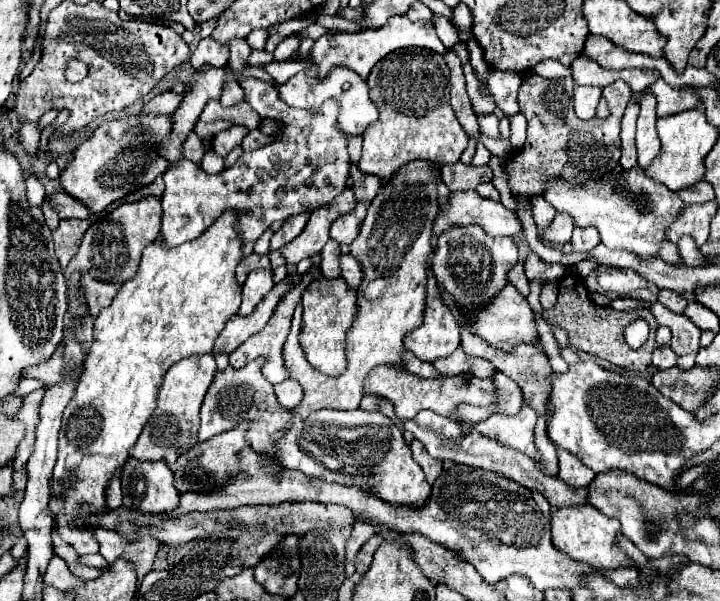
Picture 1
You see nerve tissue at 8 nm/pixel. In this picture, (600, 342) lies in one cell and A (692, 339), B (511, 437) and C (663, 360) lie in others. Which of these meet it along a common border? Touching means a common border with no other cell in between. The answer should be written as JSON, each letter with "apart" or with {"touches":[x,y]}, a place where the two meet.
{"A":{"touches":[653,316]},"B":"apart","C":{"touches":[652,353]}}

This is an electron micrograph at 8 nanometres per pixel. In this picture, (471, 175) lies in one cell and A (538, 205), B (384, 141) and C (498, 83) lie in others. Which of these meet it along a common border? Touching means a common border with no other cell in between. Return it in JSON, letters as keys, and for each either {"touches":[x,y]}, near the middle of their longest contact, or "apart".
{"A":"apart","B":{"touches":[448,163]},"C":"apart"}

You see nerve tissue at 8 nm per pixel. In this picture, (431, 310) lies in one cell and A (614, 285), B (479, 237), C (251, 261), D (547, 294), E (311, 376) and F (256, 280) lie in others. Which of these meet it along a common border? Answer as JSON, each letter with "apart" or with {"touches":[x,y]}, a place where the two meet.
{"A":"apart","B":{"touches":[434,273]},"C":"apart","D":"apart","E":{"touches":[424,301]},"F":"apart"}

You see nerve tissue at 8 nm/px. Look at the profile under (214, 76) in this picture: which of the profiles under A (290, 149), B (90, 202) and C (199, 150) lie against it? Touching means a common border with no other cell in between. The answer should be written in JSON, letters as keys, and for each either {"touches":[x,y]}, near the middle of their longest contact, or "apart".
{"A":{"touches":[233,72]},"B":{"touches":[165,141]},"C":{"touches":[183,144]}}

